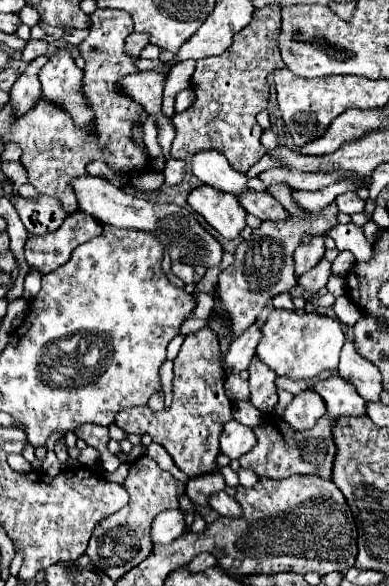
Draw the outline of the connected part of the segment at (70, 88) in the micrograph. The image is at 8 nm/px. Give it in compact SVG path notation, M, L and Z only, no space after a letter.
M65 47L57 49L39 73L43 97L69 111L79 127L87 127L93 119L93 111L87 107L81 93L81 79L83 71L75 65L73 55Z

